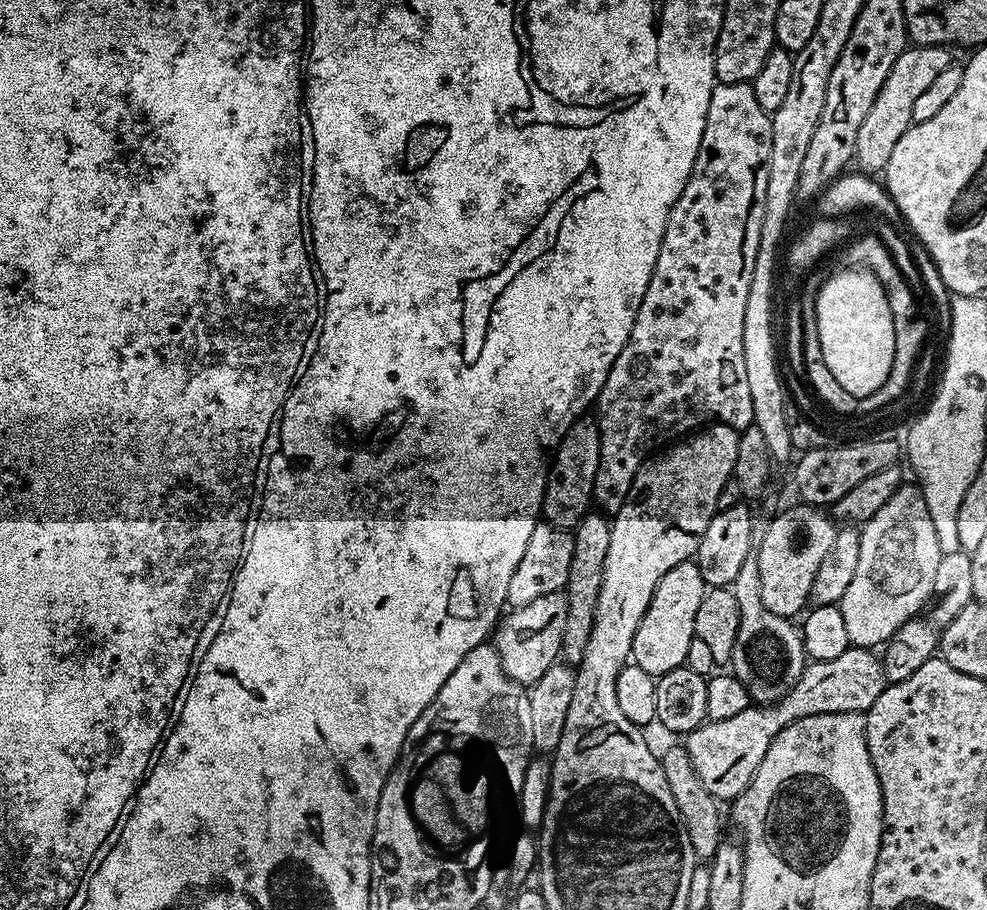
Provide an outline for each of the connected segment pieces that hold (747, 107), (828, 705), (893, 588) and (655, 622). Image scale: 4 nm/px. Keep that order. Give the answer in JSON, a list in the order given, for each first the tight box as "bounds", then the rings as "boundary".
[{"bounds":[592,83,772,514],"boundary":[[[717,83],[716,88],[710,94],[710,110],[706,110],[706,130],[702,130],[698,158],[694,158],[690,178],[686,182],[678,202],[674,202],[668,215],[662,246],[658,250],[658,262],[654,266],[650,286],[646,286],[642,306],[638,306],[638,314],[634,318],[634,330],[630,330],[630,338],[626,342],[626,346],[622,346],[614,366],[610,366],[610,374],[606,374],[606,382],[602,386],[602,390],[596,395],[594,419],[600,431],[600,461],[598,462],[598,474],[594,478],[594,486],[592,487],[592,499],[595,507],[605,514],[614,514],[623,506],[628,492],[632,489],[636,471],[661,446],[667,445],[677,438],[687,437],[689,434],[713,424],[725,424],[737,430],[743,430],[753,425],[754,406],[750,402],[750,386],[746,379],[746,354],[742,350],[742,325],[746,319],[746,297],[750,295],[750,274],[754,274],[754,258],[758,254],[758,242],[762,234],[771,145],[772,118],[770,113],[762,110],[762,106],[758,106],[758,98],[754,98],[751,83]]]},{"bounds":[684,646,886,801],"boundary":[[[849,646],[838,658],[813,660],[805,663],[804,673],[798,682],[775,704],[750,704],[737,717],[705,721],[700,728],[687,733],[684,747],[690,754],[695,773],[717,801],[733,801],[748,788],[762,758],[766,756],[770,742],[786,726],[814,714],[867,713],[878,694],[886,686],[884,662],[868,646]]]},{"bounds":[838,483,941,642],"boundary":[[[901,483],[900,488],[890,498],[890,502],[886,502],[886,506],[882,506],[882,510],[878,510],[878,514],[874,514],[870,519],[863,521],[860,528],[860,545],[858,546],[858,570],[854,570],[854,579],[851,580],[850,586],[846,586],[846,594],[840,600],[838,607],[842,610],[842,618],[846,618],[846,634],[850,634],[853,642],[872,642],[868,640],[880,640],[879,642],[887,642],[892,636],[905,624],[908,620],[913,619],[917,615],[916,612],[920,607],[927,605],[933,599],[932,591],[934,590],[934,578],[938,575],[938,562],[941,558],[941,550],[938,546],[938,533],[934,530],[934,521],[930,518],[930,510],[926,507],[926,498],[922,494],[922,490],[915,483]]]},{"bounds":[631,559,706,678],"boundary":[[[695,559],[682,562],[670,570],[654,590],[654,598],[638,626],[638,634],[632,643],[631,659],[646,674],[659,678],[675,668],[685,667],[690,653],[690,644],[696,638],[694,618],[698,615],[698,606],[702,606],[702,598],[706,585]]]}]

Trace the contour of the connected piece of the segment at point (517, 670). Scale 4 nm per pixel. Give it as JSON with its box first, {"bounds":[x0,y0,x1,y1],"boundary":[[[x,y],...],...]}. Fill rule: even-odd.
{"bounds":[494,591,567,686],"boundary":[[[558,591],[554,594],[542,594],[542,598],[537,598],[535,602],[505,611],[501,615],[494,629],[494,643],[498,658],[502,658],[502,670],[506,670],[511,680],[533,686],[550,670],[552,664],[560,660],[567,605],[567,595]]]}

